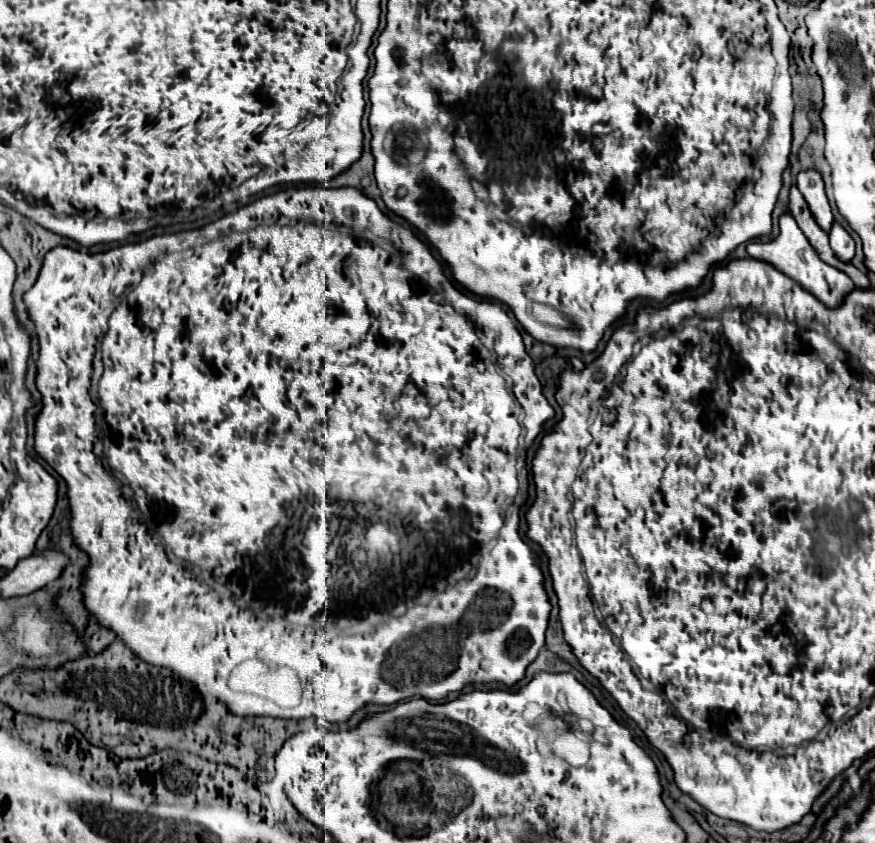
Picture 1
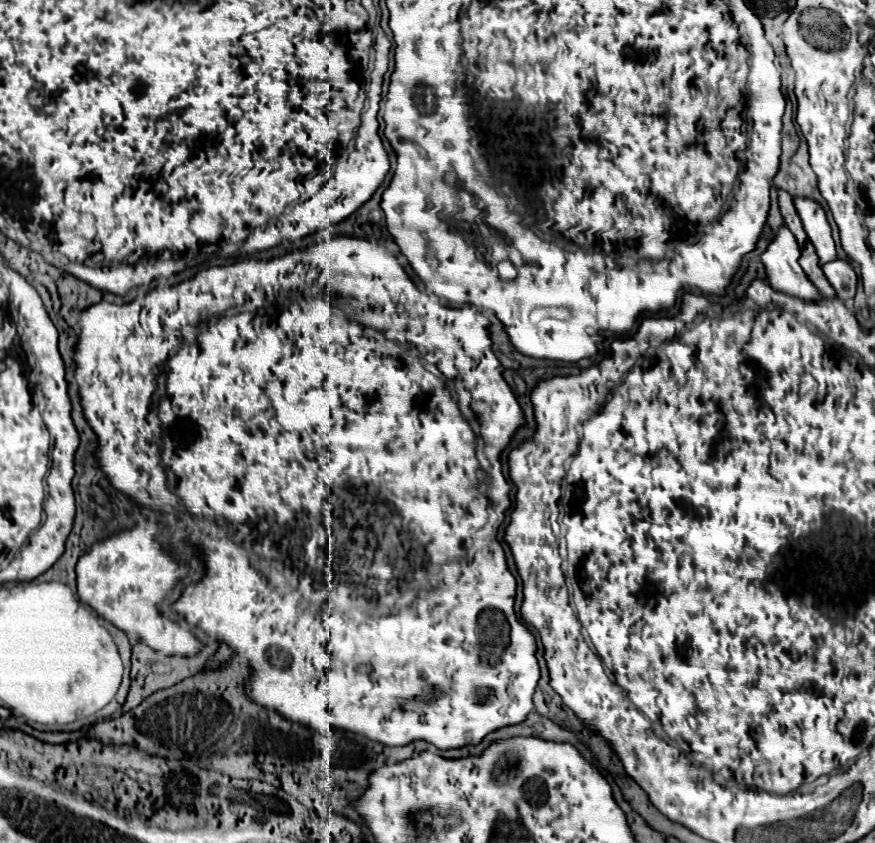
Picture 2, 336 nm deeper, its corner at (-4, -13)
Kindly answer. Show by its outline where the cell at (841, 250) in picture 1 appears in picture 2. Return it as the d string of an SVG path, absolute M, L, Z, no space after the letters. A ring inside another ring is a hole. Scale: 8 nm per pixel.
M830 261L830 263L824 263L822 265L822 271L828 279L828 283L834 287L836 291L836 297L842 299L842 301L850 301L854 299L854 293L856 293L856 273L854 269L846 263L846 261Z

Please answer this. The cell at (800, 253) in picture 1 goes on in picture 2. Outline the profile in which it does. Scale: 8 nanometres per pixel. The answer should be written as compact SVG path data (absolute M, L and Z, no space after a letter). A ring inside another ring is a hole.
M780 227L774 241L762 253L762 263L768 273L768 281L776 291L796 295L800 299L820 299L816 287L808 283L802 267L798 265L800 247L788 227Z

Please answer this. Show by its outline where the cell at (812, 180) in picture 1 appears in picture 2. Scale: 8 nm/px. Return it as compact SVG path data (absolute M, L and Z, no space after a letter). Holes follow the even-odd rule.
M794 197L794 207L798 211L798 217L804 225L804 231L808 235L810 243L814 245L814 249L820 257L820 265L834 261L836 247L834 247L834 239L832 239L824 209L814 199L808 199L808 197Z

